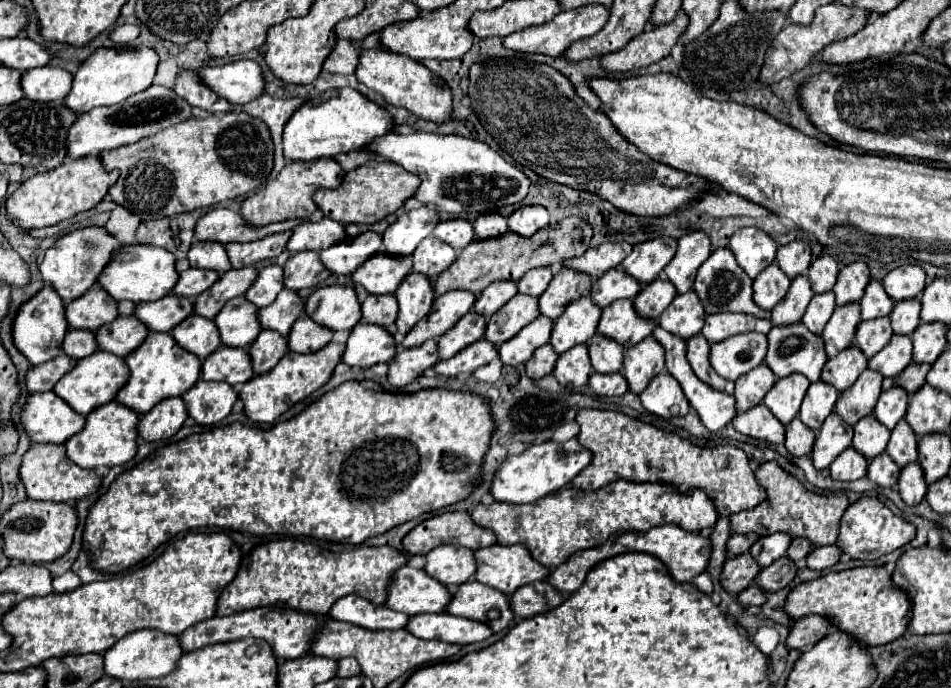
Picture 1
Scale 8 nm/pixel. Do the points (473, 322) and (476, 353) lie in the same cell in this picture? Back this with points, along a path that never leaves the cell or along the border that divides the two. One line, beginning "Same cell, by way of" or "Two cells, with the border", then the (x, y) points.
Two cells, with the border (440, 360), (454, 358), (454, 355), (457, 355), (461, 350), (465, 350), (466, 347), (483, 338)

